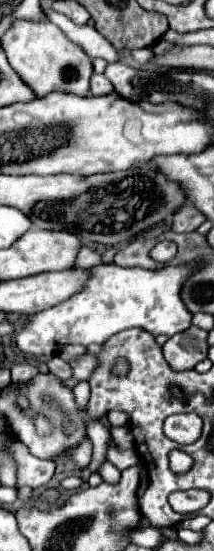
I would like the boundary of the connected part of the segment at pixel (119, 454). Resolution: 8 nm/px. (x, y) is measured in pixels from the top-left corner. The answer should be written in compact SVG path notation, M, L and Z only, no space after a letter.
M114 441L108 443L106 459L108 459L110 463L114 463L120 471L124 471L124 469L128 469L128 467L140 463L140 455L136 453L136 449L118 449Z

